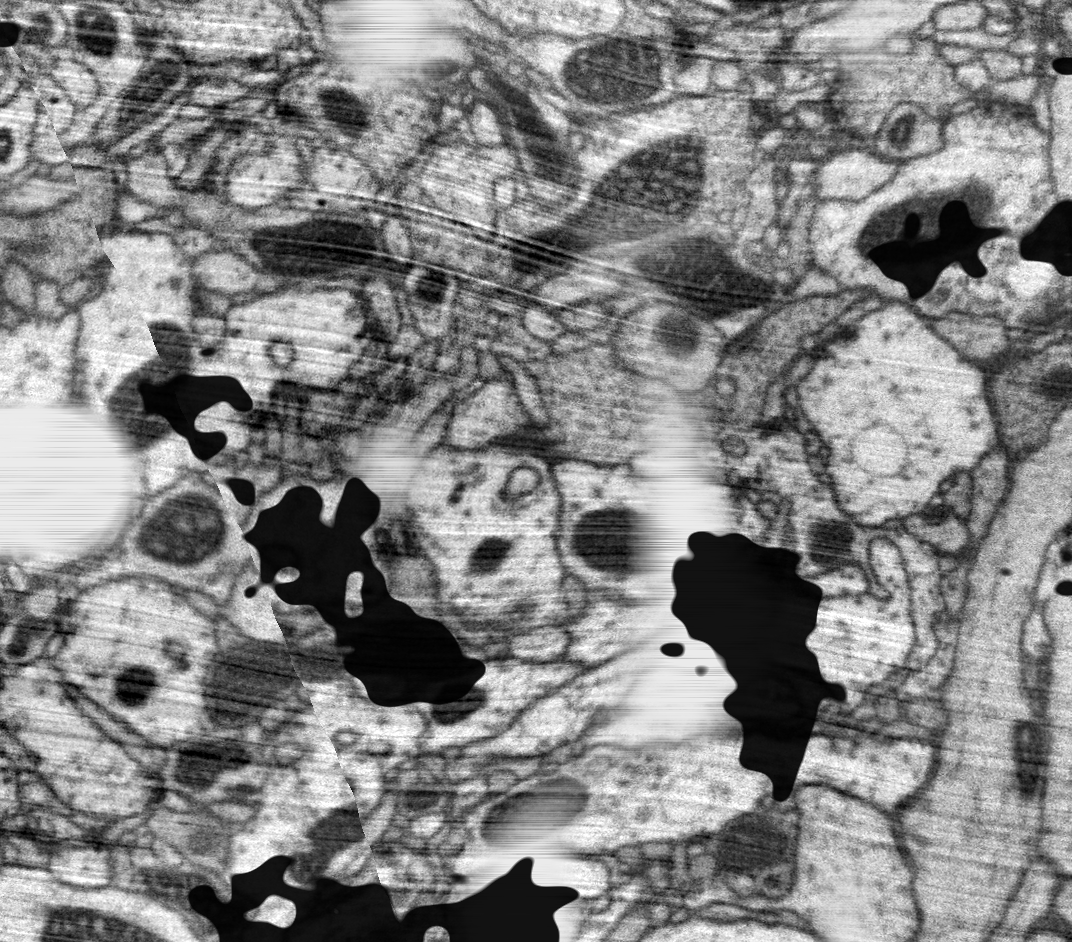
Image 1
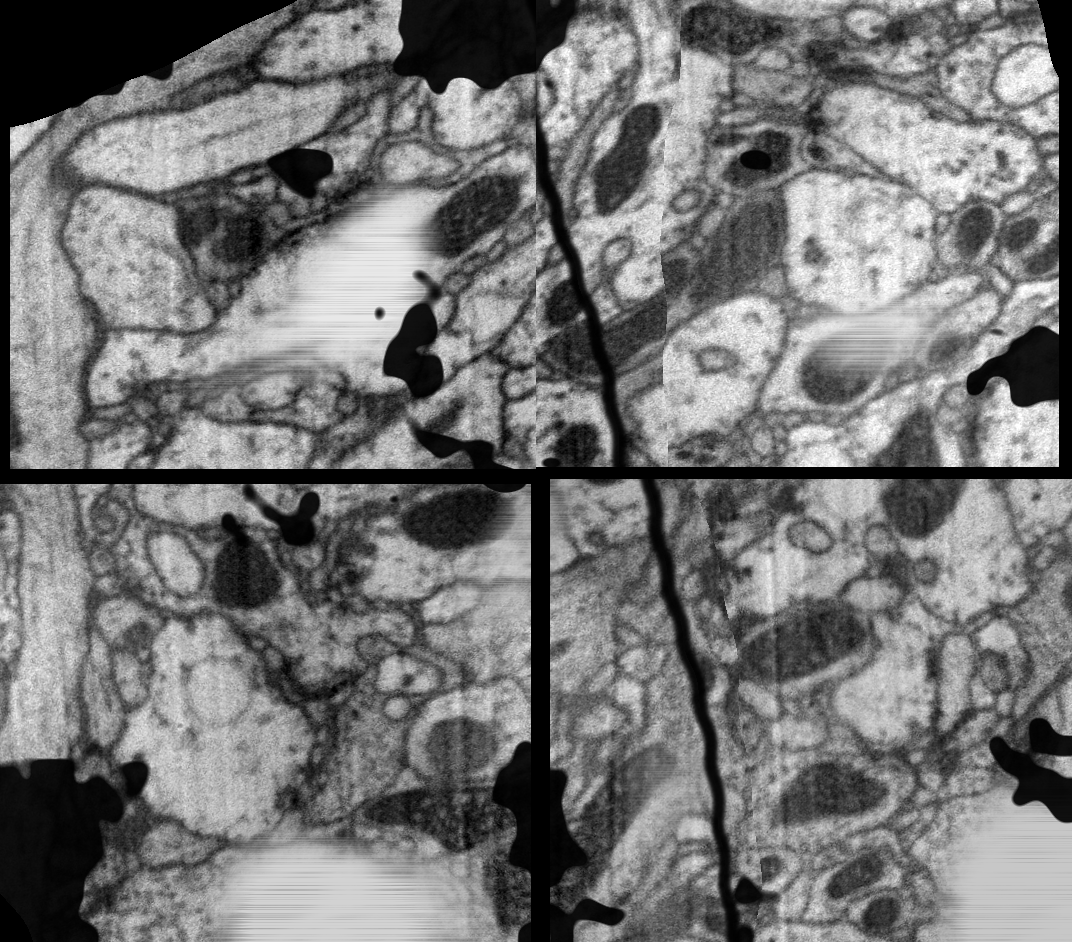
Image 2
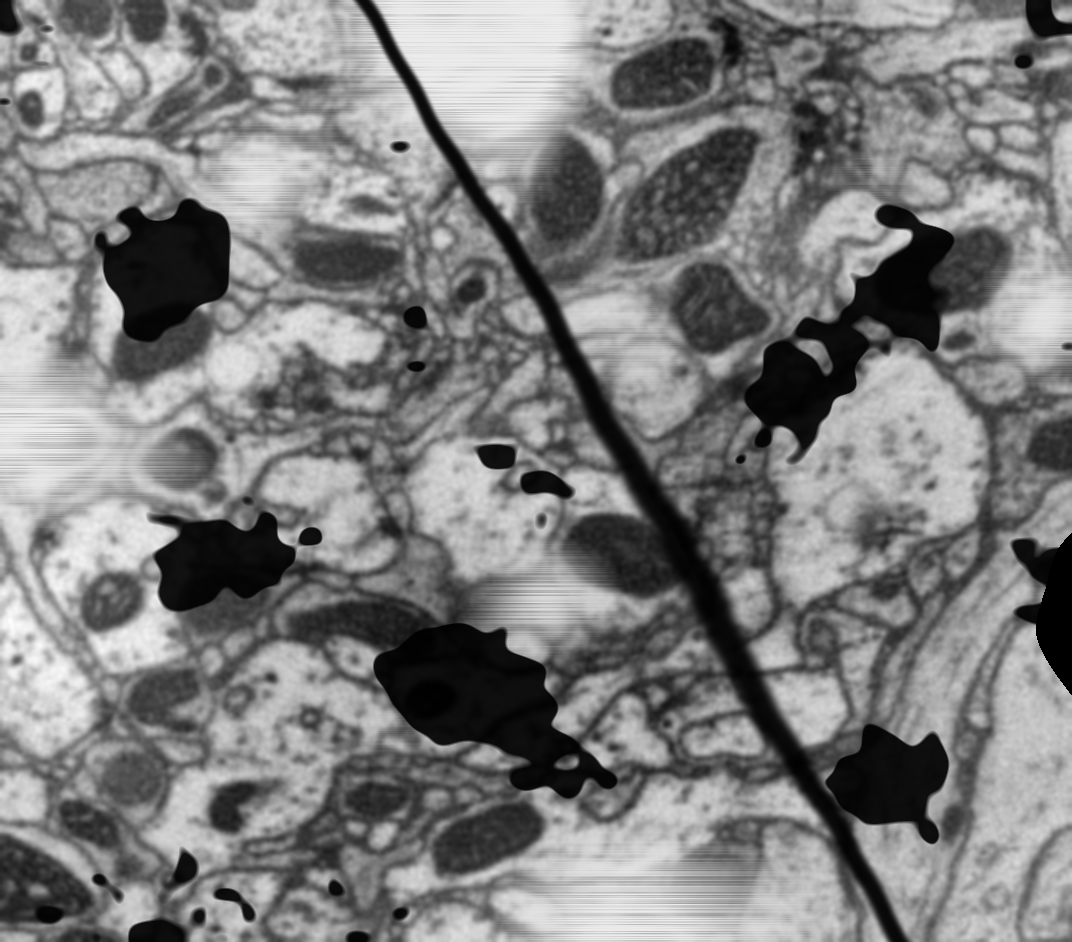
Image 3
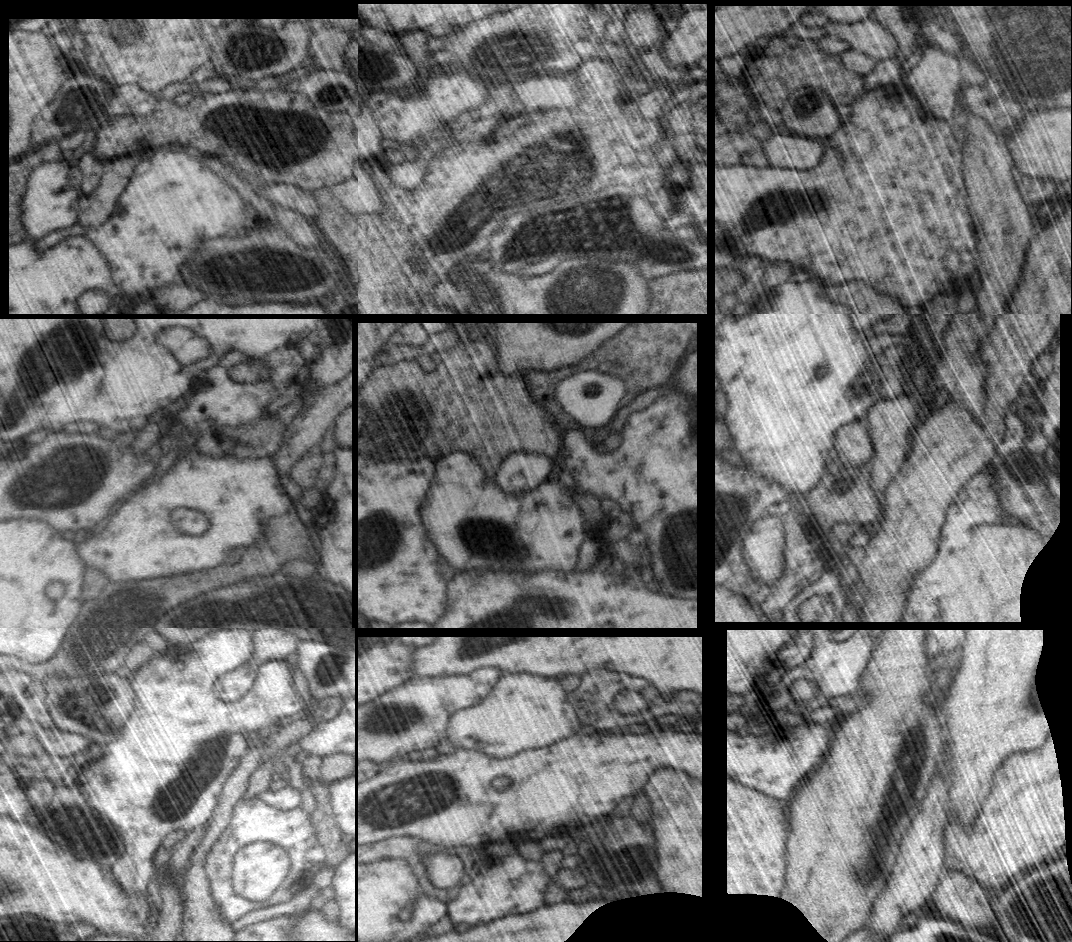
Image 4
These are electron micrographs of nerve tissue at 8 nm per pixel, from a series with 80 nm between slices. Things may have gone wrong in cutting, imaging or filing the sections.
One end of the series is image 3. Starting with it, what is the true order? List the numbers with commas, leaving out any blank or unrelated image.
3, 1, 2, 4

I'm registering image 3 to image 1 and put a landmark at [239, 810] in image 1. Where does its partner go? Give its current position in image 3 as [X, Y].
[175, 752]

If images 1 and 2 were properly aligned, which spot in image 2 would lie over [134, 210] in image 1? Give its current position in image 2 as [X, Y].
[992, 632]

